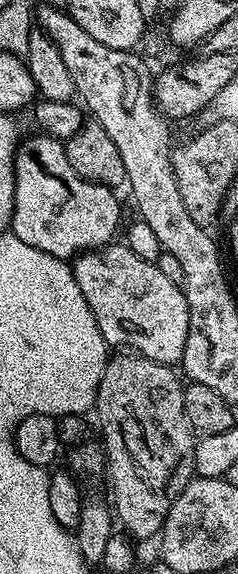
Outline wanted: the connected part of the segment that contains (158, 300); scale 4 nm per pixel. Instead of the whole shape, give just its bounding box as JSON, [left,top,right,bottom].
[71,243,189,367]

